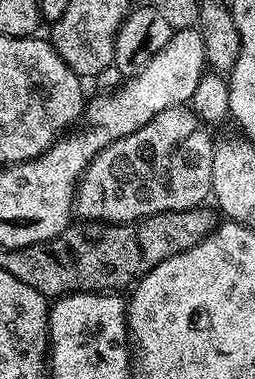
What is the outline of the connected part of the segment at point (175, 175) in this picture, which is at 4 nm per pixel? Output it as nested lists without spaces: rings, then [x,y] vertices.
[[[190,106],[166,107],[161,113],[157,113],[157,117],[153,117],[153,121],[149,121],[145,125],[141,125],[141,129],[137,129],[133,133],[129,133],[125,138],[113,141],[106,147],[100,155],[95,156],[89,166],[83,170],[83,175],[79,179],[79,186],[75,189],[75,202],[73,211],[80,220],[94,221],[97,223],[135,223],[139,219],[147,219],[150,215],[157,213],[165,213],[166,211],[184,211],[185,209],[193,209],[208,202],[211,195],[211,174],[213,173],[213,139],[210,139],[201,126],[201,119],[198,114],[191,112]]]

